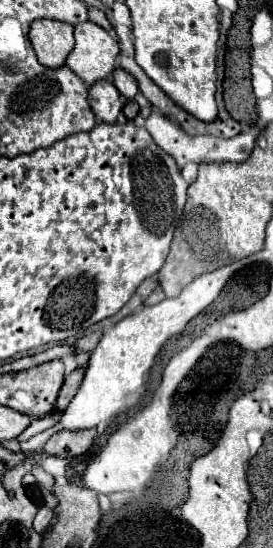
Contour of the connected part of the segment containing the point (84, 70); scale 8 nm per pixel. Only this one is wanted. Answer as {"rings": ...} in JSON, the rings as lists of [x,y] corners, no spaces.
{"rings":[[[84,21],[74,27],[76,45],[68,55],[66,65],[86,83],[94,85],[98,79],[108,79],[114,71],[114,59],[120,53],[120,43],[96,23]]]}

